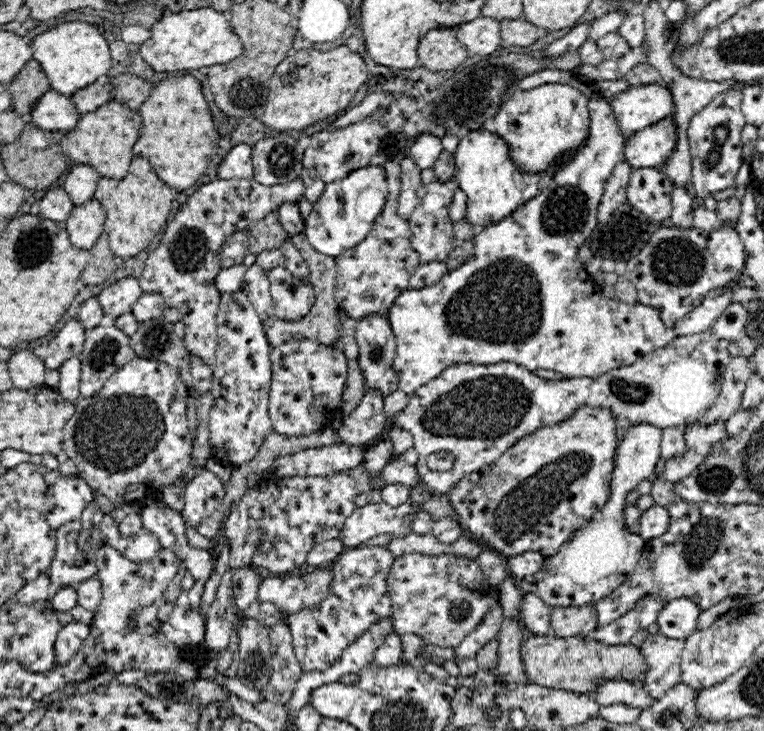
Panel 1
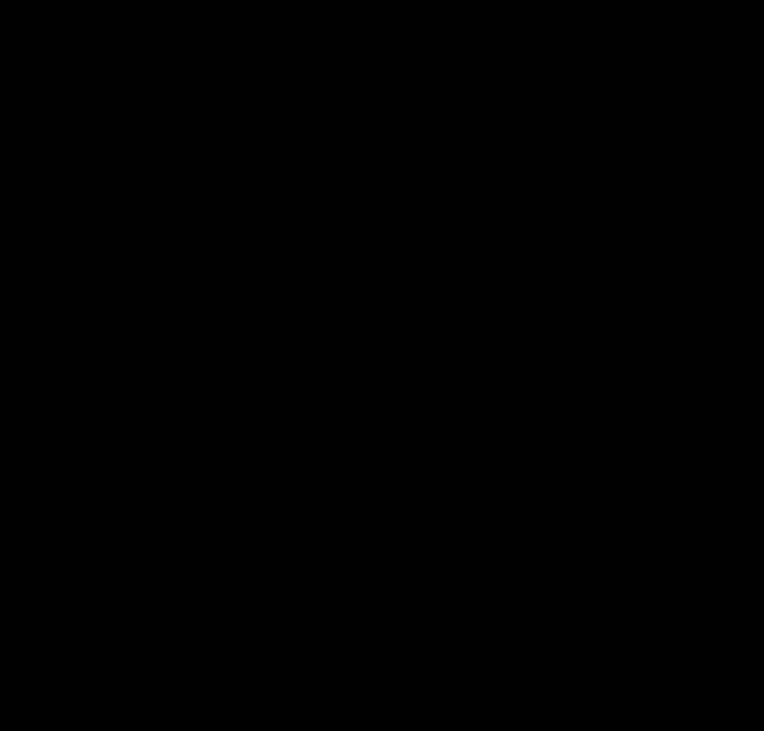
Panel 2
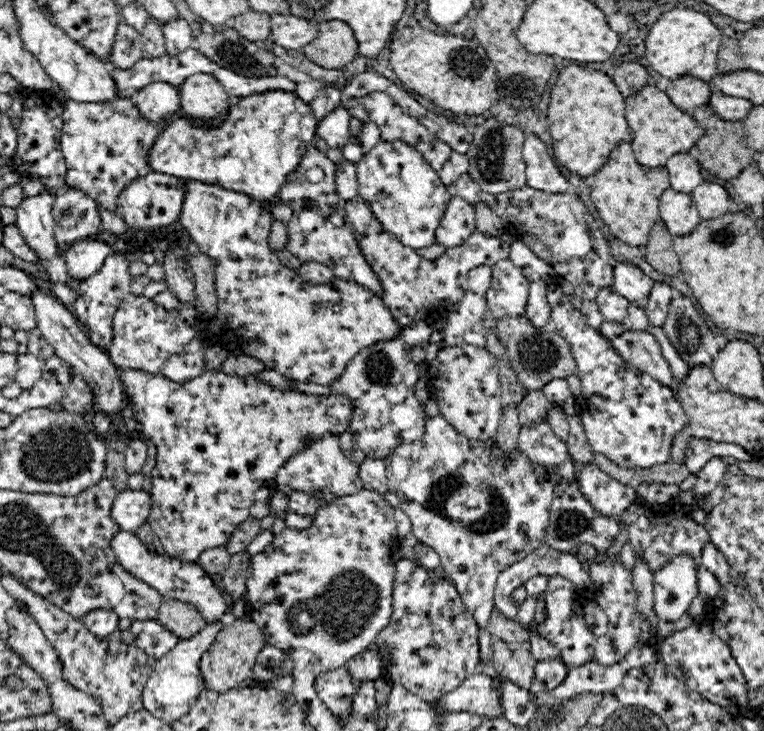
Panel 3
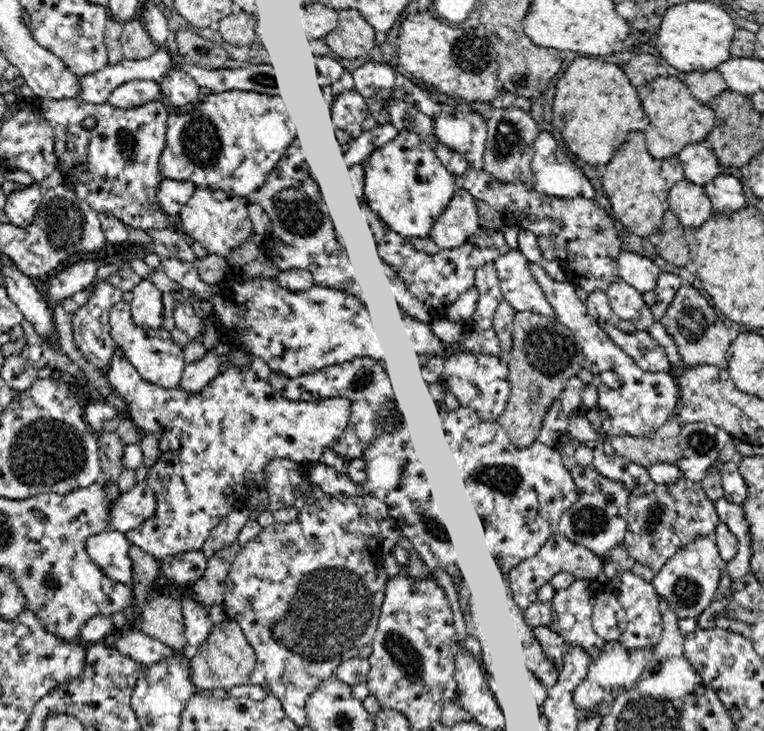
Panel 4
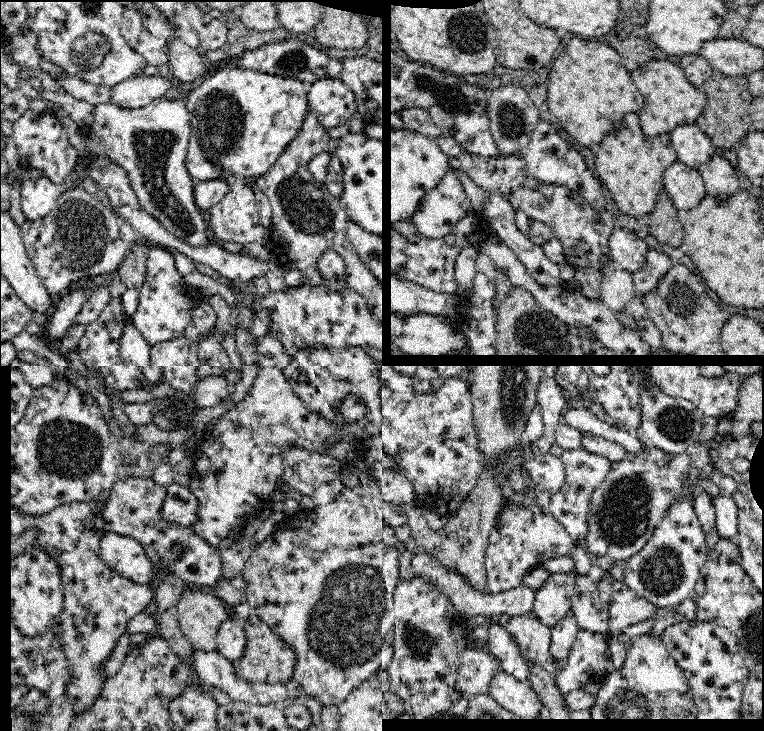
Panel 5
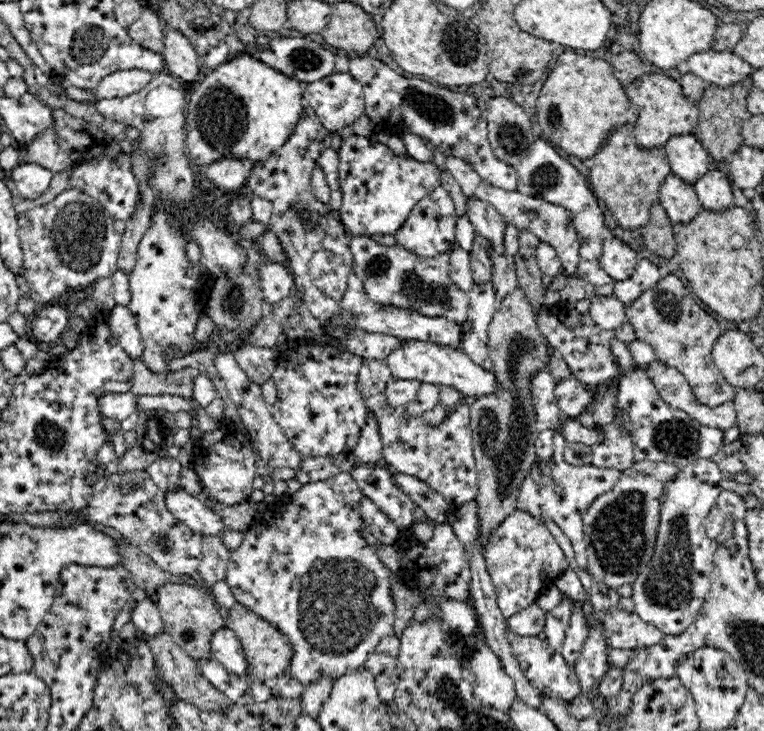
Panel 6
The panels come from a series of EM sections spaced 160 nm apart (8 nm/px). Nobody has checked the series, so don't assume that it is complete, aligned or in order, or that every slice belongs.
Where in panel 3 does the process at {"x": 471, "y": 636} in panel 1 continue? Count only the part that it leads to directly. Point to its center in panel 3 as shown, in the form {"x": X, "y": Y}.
{"x": 336, "y": 688}

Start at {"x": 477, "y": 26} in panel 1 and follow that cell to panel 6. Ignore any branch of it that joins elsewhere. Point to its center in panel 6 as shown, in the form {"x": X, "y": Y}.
{"x": 311, "y": 15}

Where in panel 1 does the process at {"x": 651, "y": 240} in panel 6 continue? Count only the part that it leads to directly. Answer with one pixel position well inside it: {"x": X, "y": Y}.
{"x": 100, "y": 265}

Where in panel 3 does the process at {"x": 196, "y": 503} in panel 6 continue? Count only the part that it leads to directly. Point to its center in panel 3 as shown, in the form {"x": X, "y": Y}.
{"x": 131, "y": 508}

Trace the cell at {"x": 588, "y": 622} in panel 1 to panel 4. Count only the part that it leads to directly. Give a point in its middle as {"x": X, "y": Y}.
{"x": 163, "y": 618}

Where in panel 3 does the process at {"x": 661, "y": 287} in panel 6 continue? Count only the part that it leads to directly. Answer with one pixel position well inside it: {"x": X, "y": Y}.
{"x": 693, "y": 339}

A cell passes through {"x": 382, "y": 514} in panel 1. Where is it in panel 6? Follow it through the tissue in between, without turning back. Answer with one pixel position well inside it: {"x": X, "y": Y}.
{"x": 304, "y": 566}

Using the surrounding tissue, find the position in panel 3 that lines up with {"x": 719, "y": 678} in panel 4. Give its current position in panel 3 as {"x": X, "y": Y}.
{"x": 701, "y": 684}

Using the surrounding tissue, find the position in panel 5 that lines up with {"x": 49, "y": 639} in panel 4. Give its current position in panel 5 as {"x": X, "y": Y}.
{"x": 79, "y": 641}

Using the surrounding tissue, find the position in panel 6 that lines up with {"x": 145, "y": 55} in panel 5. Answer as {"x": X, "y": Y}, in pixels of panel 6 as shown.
{"x": 142, "y": 46}

